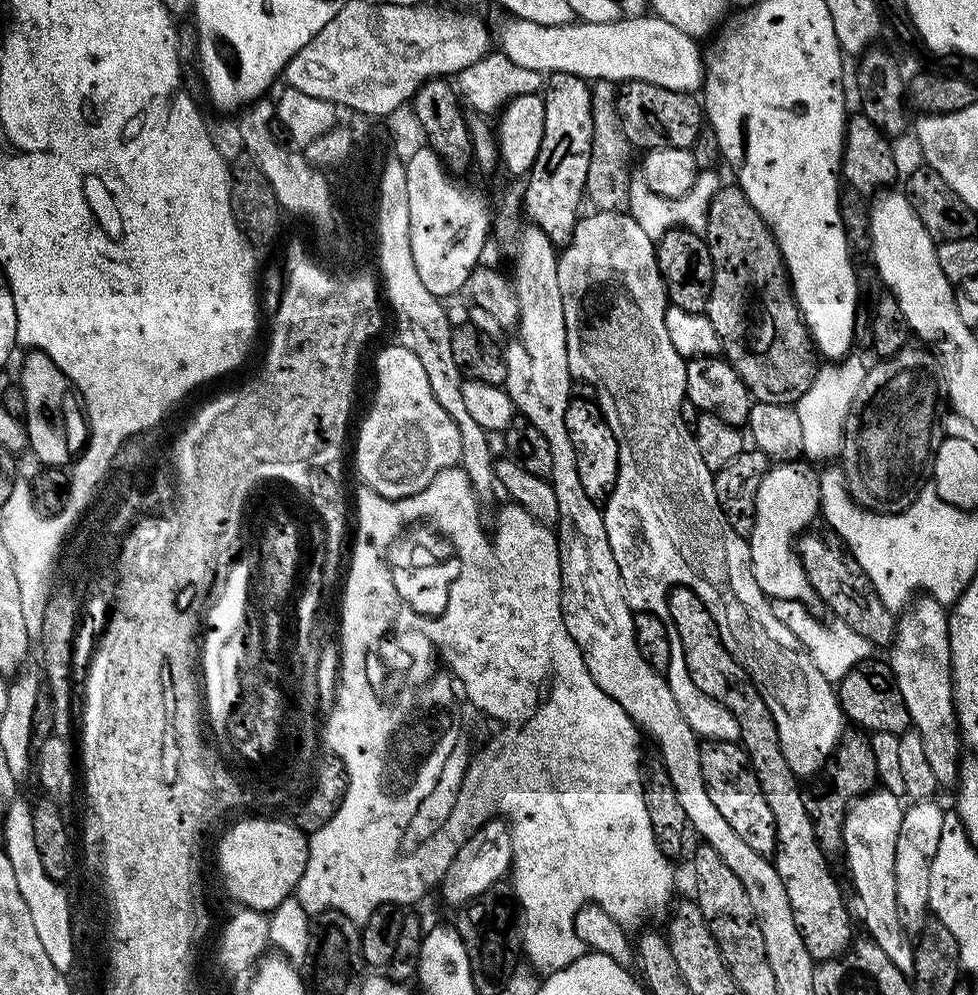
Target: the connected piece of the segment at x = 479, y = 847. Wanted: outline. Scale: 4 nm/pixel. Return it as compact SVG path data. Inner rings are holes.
M491 818L477 828L464 845L454 854L444 879L438 885L438 892L444 895L448 904L467 905L491 892L497 887L500 879L509 875L512 866L512 834L503 819Z

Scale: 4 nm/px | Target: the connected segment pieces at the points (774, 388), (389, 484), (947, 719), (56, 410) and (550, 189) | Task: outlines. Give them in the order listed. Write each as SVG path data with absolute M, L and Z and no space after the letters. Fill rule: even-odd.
M725 183L718 194L714 194L708 211L706 239L714 270L706 314L720 339L723 359L731 364L742 382L746 382L759 403L796 405L815 380L818 353L792 294L788 270L784 267L776 238L758 210L754 210L750 198L746 198L744 191L735 183Z
M392 342L376 356L376 397L372 400L372 409L364 416L360 424L360 433L356 436L356 472L360 475L360 484L377 492L387 500L410 498L447 468L455 468L460 463L461 438L458 426L450 414L442 408L438 398L434 398L434 390L430 390L430 378L426 378L426 370L422 370L422 362L410 354L398 342Z
M930 594L917 595L899 613L896 637L887 652L886 663L894 670L902 702L906 702L906 710L912 719L912 728L922 734L926 758L934 769L937 785L941 789L955 789L960 779L962 741L952 689L950 634L945 605L938 603Z
M32 350L27 353L24 365L20 368L18 385L26 398L26 410L23 425L28 433L28 448L44 468L59 468L71 465L74 460L72 447L76 444L76 404L77 401L68 397L70 385L66 374L58 370L58 366L45 352ZM65 464L65 465L64 465Z
M553 72L547 77L542 88L542 99L546 110L546 126L542 134L542 146L538 150L538 158L534 158L531 172L527 173L528 185L522 195L522 212L531 223L546 234L552 245L567 246L572 240L572 232L576 222L582 215L580 199L585 199L587 186L587 170L590 167L591 138L594 133L591 117L591 87L589 81L581 76L571 76L565 72Z

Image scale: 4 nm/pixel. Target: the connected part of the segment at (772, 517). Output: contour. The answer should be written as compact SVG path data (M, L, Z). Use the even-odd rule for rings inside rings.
M776 462L769 467L767 474L762 478L762 486L758 486L754 530L746 539L750 546L750 563L752 564L754 582L758 582L758 586L764 592L764 595L772 600L802 600L808 602L814 596L797 552L798 537L807 533L813 527L811 524L818 520L821 515L820 478L817 469L812 468L815 467L804 462Z

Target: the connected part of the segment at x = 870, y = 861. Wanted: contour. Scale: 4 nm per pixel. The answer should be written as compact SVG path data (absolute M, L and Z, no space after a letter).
M883 786L859 796L844 813L842 856L848 859L848 872L856 887L867 935L882 946L886 958L890 958L900 972L908 974L915 969L916 953L913 941L900 921L898 890L894 882L894 850L898 850L898 830L902 830L904 809L901 797L890 794Z

